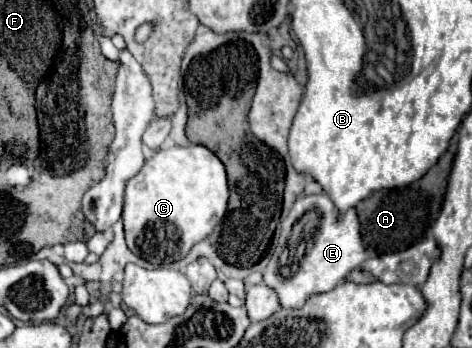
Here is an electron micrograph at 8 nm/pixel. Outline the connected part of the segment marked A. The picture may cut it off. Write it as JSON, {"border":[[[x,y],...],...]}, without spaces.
{"border":[[[444,153],[440,161],[426,173],[426,177],[422,177],[422,181],[416,181],[406,189],[374,193],[374,197],[362,201],[362,205],[358,205],[358,219],[364,245],[376,249],[376,253],[382,255],[408,249],[410,245],[414,245],[414,241],[420,241],[430,229],[430,225],[438,219],[452,159],[454,159],[452,153]]]}

